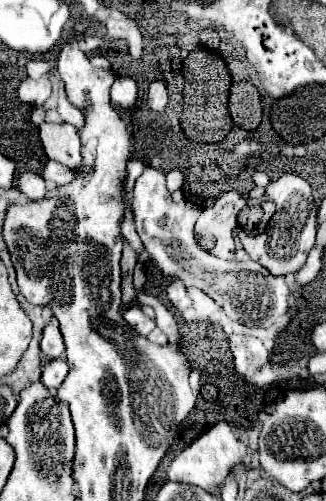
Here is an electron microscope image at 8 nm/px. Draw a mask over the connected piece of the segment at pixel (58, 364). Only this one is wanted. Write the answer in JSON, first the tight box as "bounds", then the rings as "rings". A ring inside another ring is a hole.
{"bounds":[41,358,69,394],"rings":[[[55,358],[55,360],[49,360],[47,364],[41,366],[41,382],[49,388],[51,394],[55,394],[55,390],[61,386],[61,382],[65,380],[69,372],[69,366],[63,358]]]}

